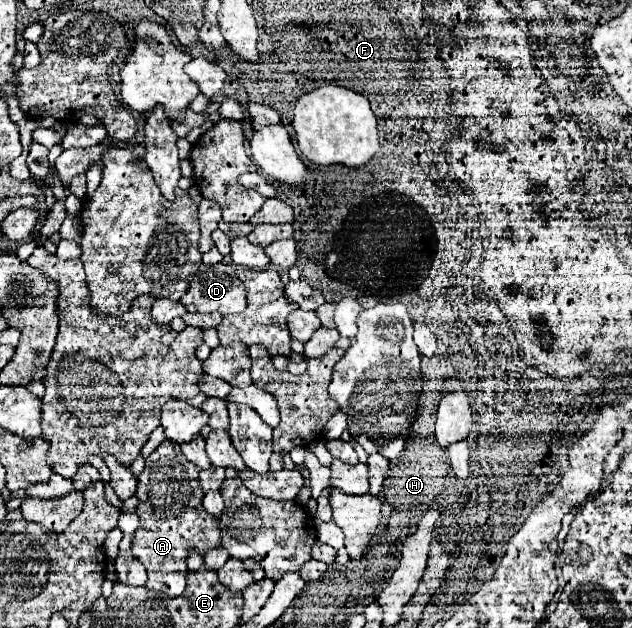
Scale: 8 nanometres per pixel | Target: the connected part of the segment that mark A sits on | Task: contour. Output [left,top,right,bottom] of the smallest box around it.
[131,440,221,596]

